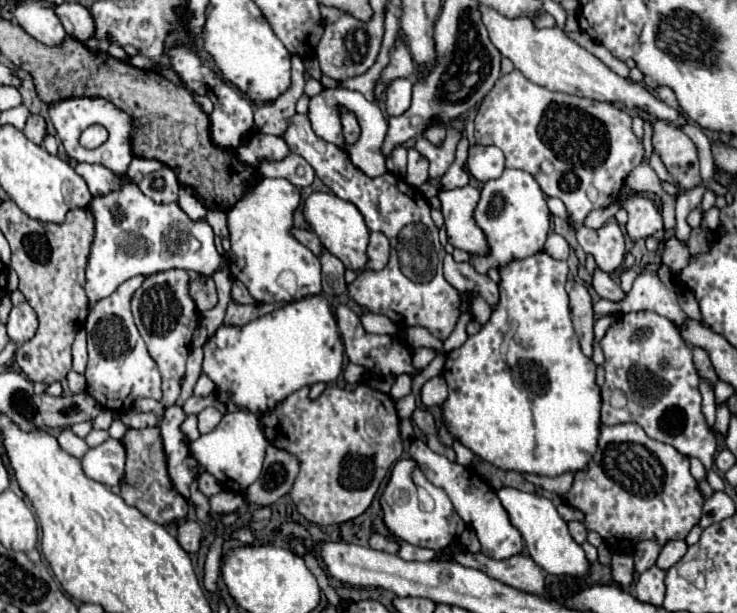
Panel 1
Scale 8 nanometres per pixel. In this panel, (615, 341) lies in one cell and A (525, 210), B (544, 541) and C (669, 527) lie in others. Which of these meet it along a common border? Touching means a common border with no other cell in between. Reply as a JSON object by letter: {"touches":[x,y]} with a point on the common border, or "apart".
{"A":"apart","B":"apart","C":{"touches":[649,436]}}

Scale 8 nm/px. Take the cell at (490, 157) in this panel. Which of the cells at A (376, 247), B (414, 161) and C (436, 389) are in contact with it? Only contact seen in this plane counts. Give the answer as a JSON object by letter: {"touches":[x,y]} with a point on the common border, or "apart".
{"A":"apart","B":"apart","C":"apart"}

